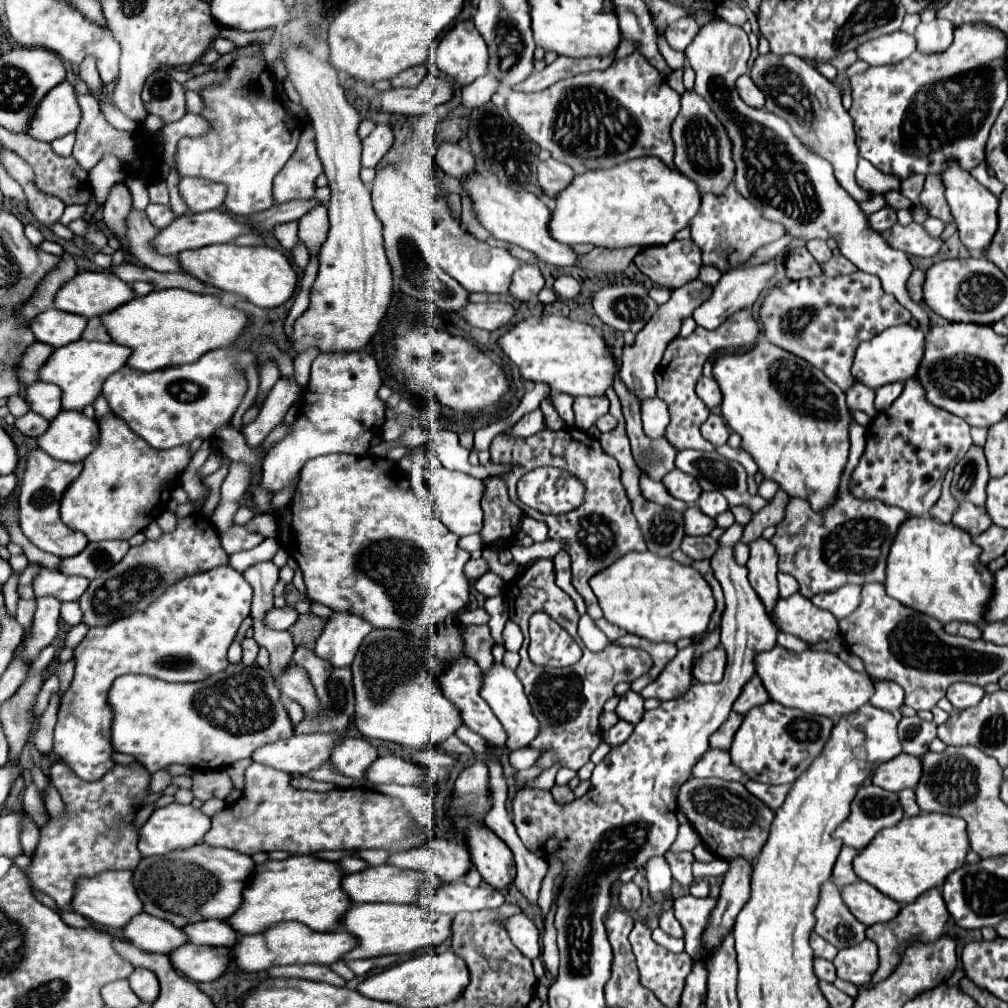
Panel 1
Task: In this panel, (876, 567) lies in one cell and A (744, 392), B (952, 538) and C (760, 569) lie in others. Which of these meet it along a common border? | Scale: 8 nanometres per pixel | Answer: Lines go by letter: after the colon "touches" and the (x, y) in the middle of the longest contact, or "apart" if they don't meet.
A: touches (840, 479)
B: touches (890, 549)
C: touches (776, 553)

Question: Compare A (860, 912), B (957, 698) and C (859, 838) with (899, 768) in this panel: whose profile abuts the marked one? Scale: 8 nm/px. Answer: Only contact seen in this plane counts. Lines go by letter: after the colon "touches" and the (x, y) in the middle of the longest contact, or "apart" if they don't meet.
A: apart
B: apart
C: touches (883, 789)

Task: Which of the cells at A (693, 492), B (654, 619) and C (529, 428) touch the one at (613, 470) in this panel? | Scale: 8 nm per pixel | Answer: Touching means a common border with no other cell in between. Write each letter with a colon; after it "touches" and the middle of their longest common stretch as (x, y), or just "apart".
A: apart
B: touches (605, 569)
C: touches (526, 436)

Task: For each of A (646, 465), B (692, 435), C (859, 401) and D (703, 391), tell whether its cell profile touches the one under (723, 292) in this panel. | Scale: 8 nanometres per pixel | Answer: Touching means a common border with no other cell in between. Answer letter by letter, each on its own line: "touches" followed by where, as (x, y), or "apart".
A: apart
B: touches (724, 320)
C: apart
D: apart

